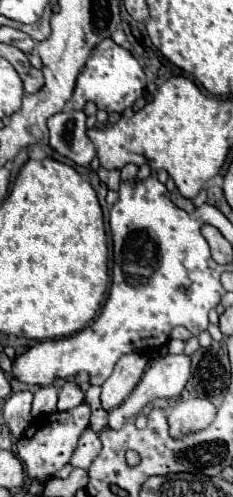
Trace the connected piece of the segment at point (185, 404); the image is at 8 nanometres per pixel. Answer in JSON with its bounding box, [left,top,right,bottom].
[167,398,217,438]

